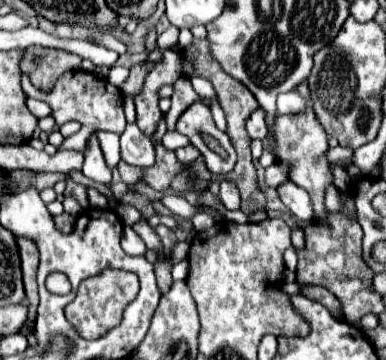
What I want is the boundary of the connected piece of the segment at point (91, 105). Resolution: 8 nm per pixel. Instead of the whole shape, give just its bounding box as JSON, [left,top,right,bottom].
[22,70,126,152]

